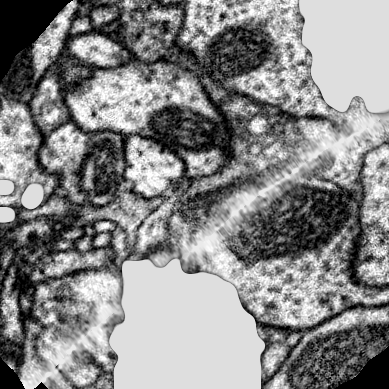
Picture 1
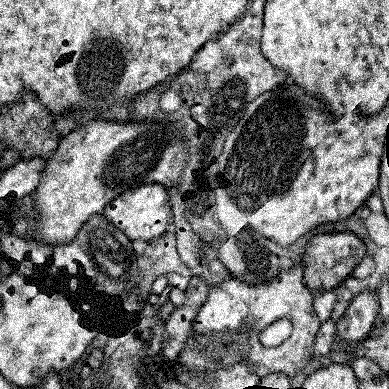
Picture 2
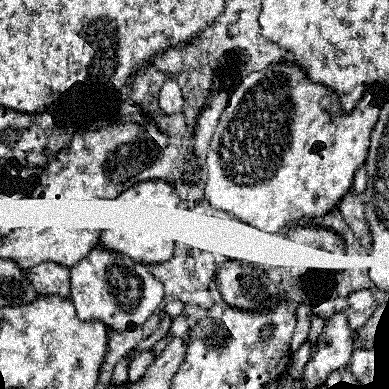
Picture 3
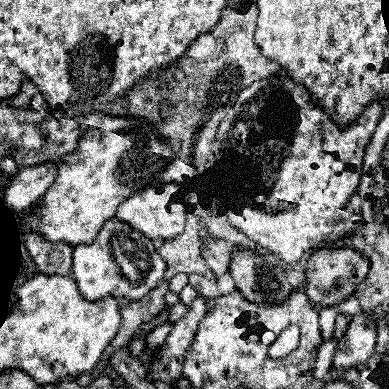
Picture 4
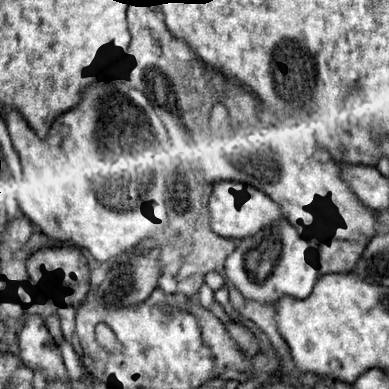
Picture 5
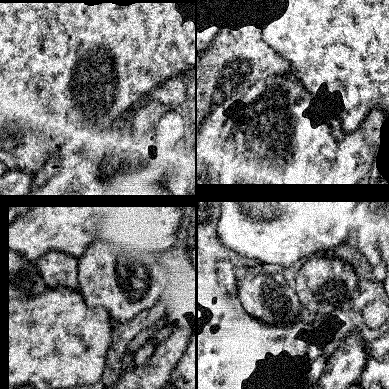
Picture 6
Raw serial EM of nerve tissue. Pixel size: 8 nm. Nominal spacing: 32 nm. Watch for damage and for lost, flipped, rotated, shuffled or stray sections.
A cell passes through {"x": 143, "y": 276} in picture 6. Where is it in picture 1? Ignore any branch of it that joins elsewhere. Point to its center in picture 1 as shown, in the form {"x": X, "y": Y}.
{"x": 90, "y": 166}

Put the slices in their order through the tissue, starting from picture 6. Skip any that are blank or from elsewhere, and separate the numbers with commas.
6, 3, 5, 4, 1, 2

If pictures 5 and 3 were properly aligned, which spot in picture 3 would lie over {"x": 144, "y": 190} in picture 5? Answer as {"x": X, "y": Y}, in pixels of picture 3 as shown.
{"x": 228, "y": 165}

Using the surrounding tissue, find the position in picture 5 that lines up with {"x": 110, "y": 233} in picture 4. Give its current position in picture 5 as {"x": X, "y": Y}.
{"x": 283, "y": 231}

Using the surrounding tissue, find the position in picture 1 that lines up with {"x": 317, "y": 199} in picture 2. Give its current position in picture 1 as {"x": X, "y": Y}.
{"x": 261, "y": 289}

